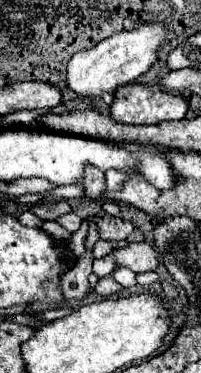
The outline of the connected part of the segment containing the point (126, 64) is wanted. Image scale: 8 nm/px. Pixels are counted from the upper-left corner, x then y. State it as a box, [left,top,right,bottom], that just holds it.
[67,23,167,99]

